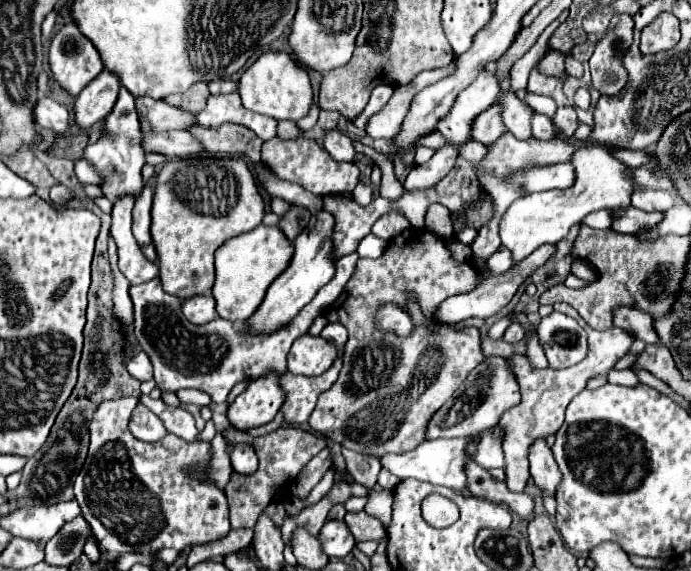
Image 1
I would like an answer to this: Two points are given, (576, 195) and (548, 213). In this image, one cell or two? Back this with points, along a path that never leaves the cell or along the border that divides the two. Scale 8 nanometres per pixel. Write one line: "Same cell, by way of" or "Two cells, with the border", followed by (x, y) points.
Same cell, by way of (560, 200)

